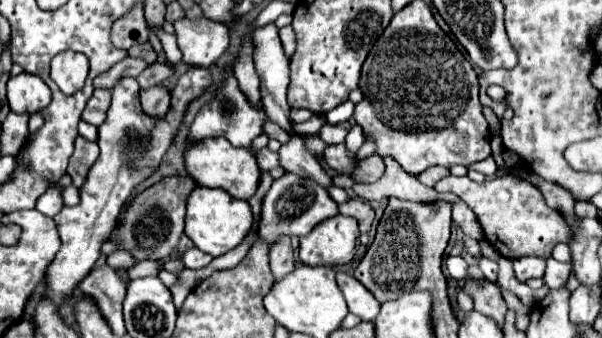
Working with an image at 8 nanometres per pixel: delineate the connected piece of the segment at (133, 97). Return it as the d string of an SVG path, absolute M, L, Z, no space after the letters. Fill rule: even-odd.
M189 68L183 76L179 76L177 86L171 90L171 106L165 118L151 118L147 114L143 118L143 110L139 104L139 86L135 78L125 78L117 82L117 86L113 88L113 100L107 110L107 118L99 126L97 144L101 148L101 154L91 166L87 182L81 188L81 202L75 208L63 206L63 210L55 216L55 224L63 244L55 260L47 268L45 296L51 296L57 306L61 306L75 294L77 284L95 266L99 258L99 248L103 242L109 240L109 230L113 230L123 202L127 202L133 190L159 168L183 122L189 102L199 98L211 86L211 82L213 80L209 68Z

